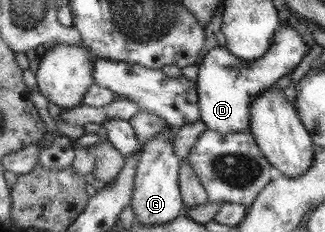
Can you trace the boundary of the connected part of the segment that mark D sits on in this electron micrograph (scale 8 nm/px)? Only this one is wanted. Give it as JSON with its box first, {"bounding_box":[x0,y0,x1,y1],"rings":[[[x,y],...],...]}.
{"bounding_box":[196,26,308,135],"rings":[[[282,26],[275,36],[271,50],[256,60],[240,60],[228,50],[228,47],[220,42],[205,55],[204,60],[198,65],[199,71],[196,84],[200,98],[200,111],[202,122],[207,129],[220,133],[220,135],[232,135],[232,133],[251,132],[250,124],[252,114],[250,109],[254,105],[254,98],[264,95],[272,89],[274,84],[292,74],[294,68],[304,60],[308,54],[308,41],[292,26]]]}

